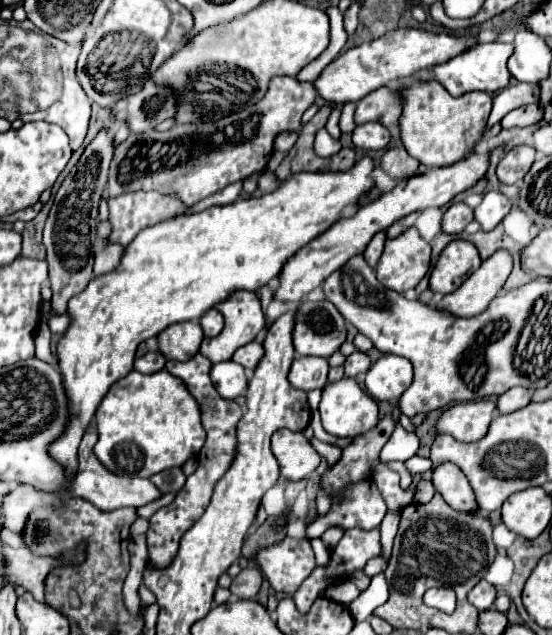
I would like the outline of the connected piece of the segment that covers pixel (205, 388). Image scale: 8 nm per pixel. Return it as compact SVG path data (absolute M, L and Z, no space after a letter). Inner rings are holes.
M196 354L188 362L168 360L166 370L170 374L182 378L186 382L190 394L196 398L200 412L202 412L202 426L208 434L208 440L198 454L198 470L192 476L188 476L184 488L176 494L176 498L168 506L160 508L150 518L150 528L146 532L146 538L148 538L148 552L150 552L148 560L152 562L152 566L168 566L168 562L172 562L172 558L176 558L178 542L184 536L184 530L188 530L188 526L192 526L192 522L196 522L196 518L200 518L200 514L204 514L204 506L208 506L216 482L228 472L228 466L232 464L232 458L236 456L236 424L242 418L240 406L234 400L220 398L220 394L212 386L212 380L210 380L212 362L208 362L208 358L204 358L202 354Z

